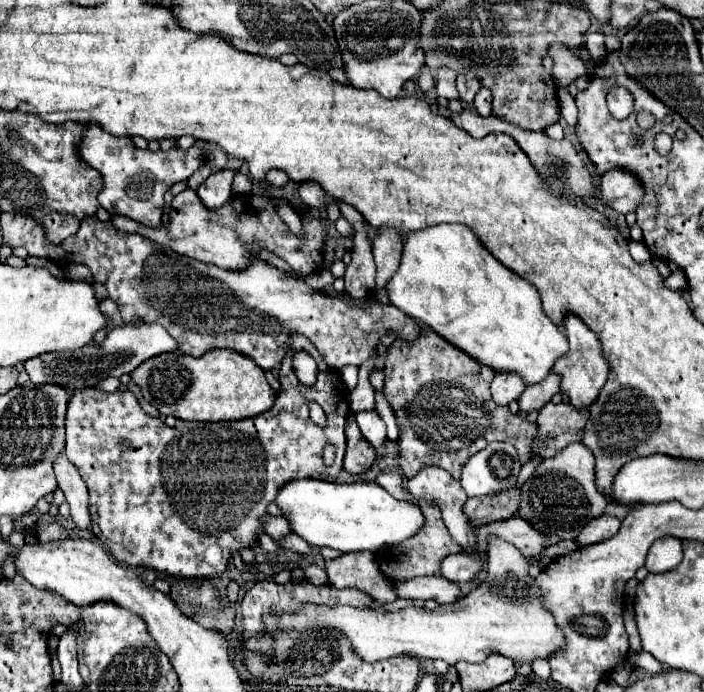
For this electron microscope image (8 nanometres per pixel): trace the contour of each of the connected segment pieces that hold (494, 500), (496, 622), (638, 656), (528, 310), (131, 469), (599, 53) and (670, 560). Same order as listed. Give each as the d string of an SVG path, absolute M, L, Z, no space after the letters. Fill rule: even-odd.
M519 489L503 491L501 495L493 497L481 497L481 499L473 497L465 501L463 513L469 519L469 525L473 527L481 527L493 521L505 521L517 513L519 497L521 497Z
M489 539L487 561L487 581L455 605L439 605L439 609L435 611L429 611L425 607L417 609L411 605L397 613L389 613L385 609L329 609L305 605L297 615L265 615L267 633L255 635L251 641L247 641L247 647L253 651L269 651L273 645L271 633L279 625L283 629L303 629L313 623L323 623L341 629L349 637L353 649L361 655L361 659L369 663L377 663L401 653L423 659L443 659L449 665L455 665L457 661L483 663L493 653L505 655L515 661L533 663L535 659L549 659L557 651L565 649L565 635L559 629L553 613L543 607L541 591L535 579L529 575L531 561L503 539Z
M645 651L629 653L627 661L631 663L631 667L635 667L635 669L637 669L637 667L639 667L639 669L645 669L647 673L661 673L661 671L663 671L661 663L659 663L653 655L649 655L649 653L645 653Z
M433 225L423 231L409 233L403 245L401 265L391 283L387 283L387 293L397 309L431 327L453 347L497 373L519 375L525 385L541 383L551 373L555 361L569 351L565 333L561 333L543 313L539 291L529 281L497 263L497 259L477 243L477 237L473 237L473 231L465 225Z
M303 339L303 343L297 349L291 349L279 369L279 381L281 381L281 393L277 395L277 413L275 411L267 411L263 415L257 415L253 419L241 419L237 423L189 423L189 421L177 421L175 427L167 427L163 425L161 419L147 415L137 397L131 391L115 391L115 393L105 393L101 389L85 389L85 391L75 391L69 399L67 405L67 417L65 417L65 431L67 431L67 447L65 453L69 457L69 461L79 469L87 489L89 489L89 513L91 513L91 529L93 533L99 537L99 541L109 549L109 553L113 555L115 561L125 563L125 565L143 565L143 567L151 567L169 575L181 575L181 577L209 577L209 575L217 575L221 571L225 571L231 553L239 551L241 547L255 547L257 545L257 535L263 533L261 527L261 517L267 513L267 505L271 505L277 497L277 491L293 481L293 479L301 479L301 477L311 477L311 475L337 475L343 469L343 455L345 455L345 421L349 415L349 389L345 387L345 383L341 381L339 373L333 371L325 359L319 355L319 351L313 347L311 341ZM297 351L307 351L313 359L319 361L319 373L317 373L317 383L315 387L305 387L299 383L297 375L293 373L291 367L291 359ZM309 401L315 401L323 407L325 415L327 415L327 427L317 427L311 419L309 419ZM125 443L131 449L121 449L119 445ZM333 443L337 447L337 459L333 465L323 465L323 447Z
M589 33L589 35L585 35L585 39L587 39L587 47L585 49L589 51L589 57L595 63L601 63L605 59L605 55L607 55L605 43L603 43L603 35L601 33Z
M663 537L657 539L649 553L647 553L647 561L645 561L645 569L649 573L665 573L675 569L679 563L683 561L683 551L681 551L681 539L675 537Z

